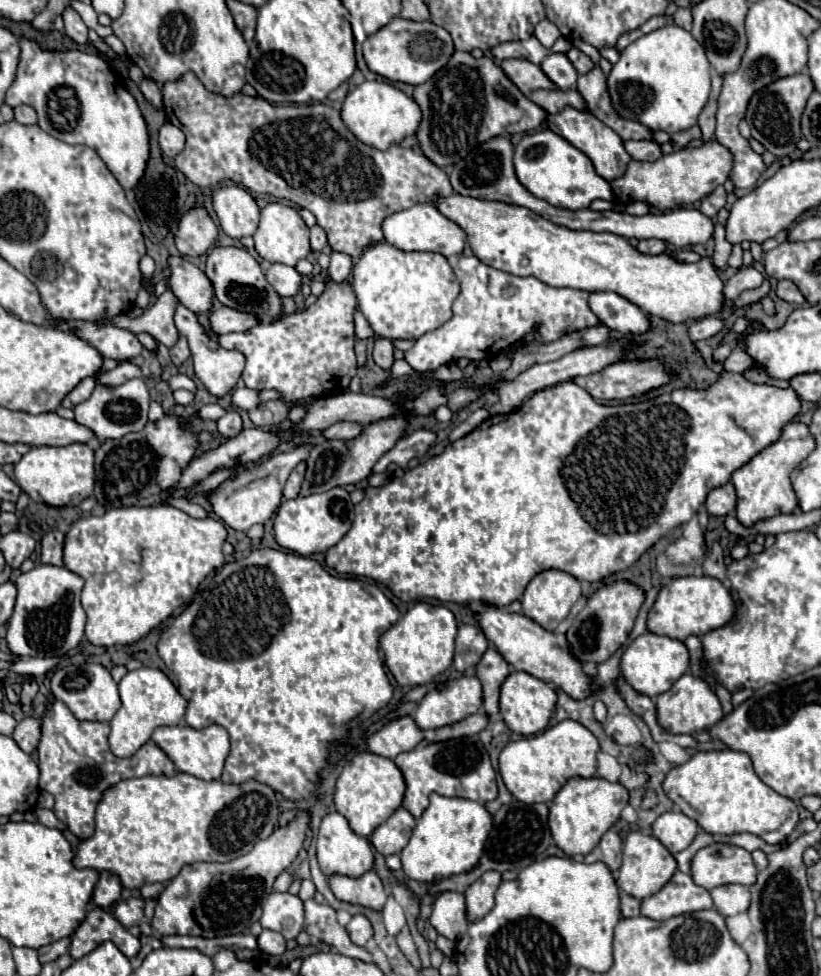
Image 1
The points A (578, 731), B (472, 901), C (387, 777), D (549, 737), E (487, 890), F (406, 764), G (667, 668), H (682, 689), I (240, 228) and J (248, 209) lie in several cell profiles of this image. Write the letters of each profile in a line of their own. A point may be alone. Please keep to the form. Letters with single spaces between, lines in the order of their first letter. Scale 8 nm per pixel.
A D
B E
C
F
G
H
I J

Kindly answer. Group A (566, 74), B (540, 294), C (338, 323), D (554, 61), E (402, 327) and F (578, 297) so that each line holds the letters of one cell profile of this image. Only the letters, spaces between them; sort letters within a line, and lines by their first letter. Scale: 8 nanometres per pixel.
A D
B F
C
E

